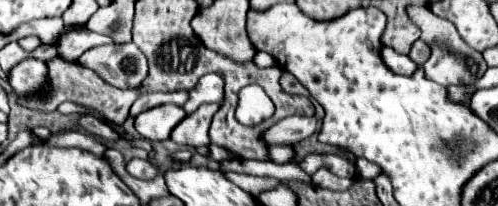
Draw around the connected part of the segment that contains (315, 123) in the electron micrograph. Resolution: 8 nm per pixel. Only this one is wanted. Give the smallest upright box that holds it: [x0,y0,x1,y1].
[265,98,325,145]

